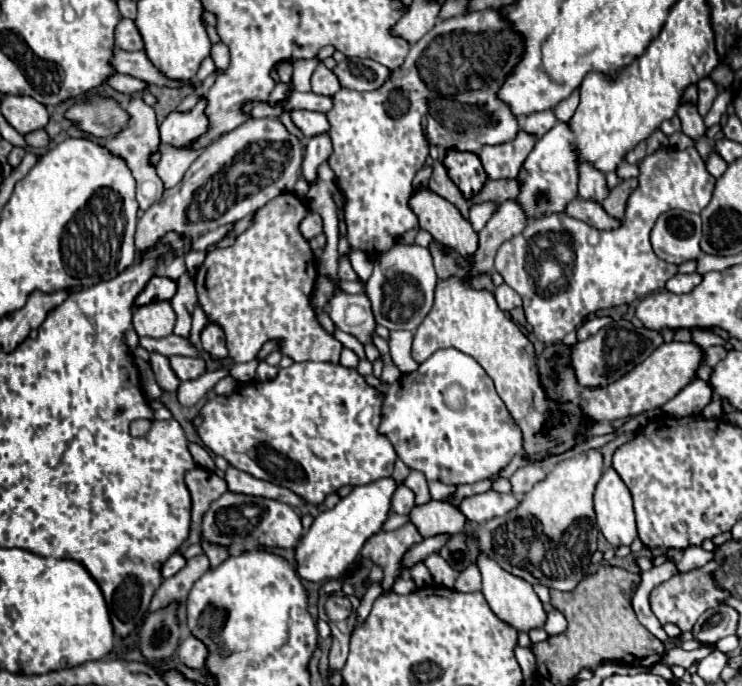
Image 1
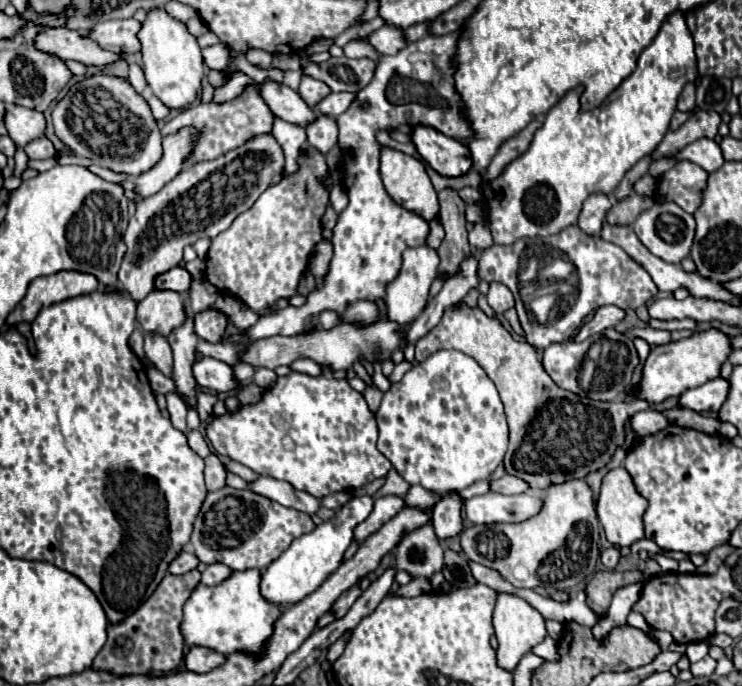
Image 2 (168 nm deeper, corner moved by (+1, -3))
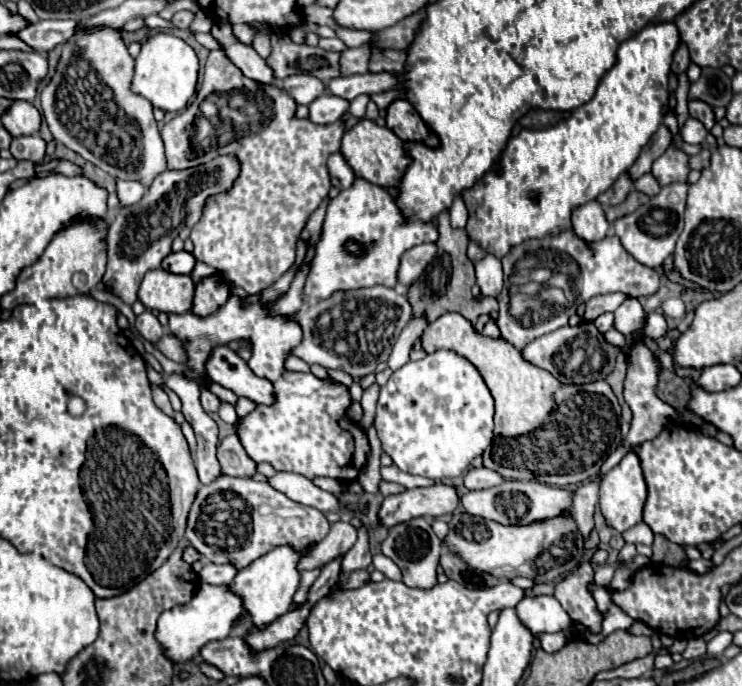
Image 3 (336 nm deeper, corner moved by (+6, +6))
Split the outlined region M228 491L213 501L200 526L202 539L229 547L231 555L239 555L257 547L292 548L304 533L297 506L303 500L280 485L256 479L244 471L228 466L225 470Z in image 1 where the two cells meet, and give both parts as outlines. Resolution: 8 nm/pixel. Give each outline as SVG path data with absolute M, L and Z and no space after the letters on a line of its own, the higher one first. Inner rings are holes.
M228 466L225 470L224 479L226 480L228 491L239 493L242 496L265 497L271 500L282 501L286 505L297 508L303 500L280 485L274 485L262 479L256 479L244 471L239 471L235 467Z
M227 491L213 501L210 510L204 514L200 526L202 539L216 545L229 547L231 555L239 555L257 547L292 548L299 544L304 533L301 516L291 505L265 497L242 496Z

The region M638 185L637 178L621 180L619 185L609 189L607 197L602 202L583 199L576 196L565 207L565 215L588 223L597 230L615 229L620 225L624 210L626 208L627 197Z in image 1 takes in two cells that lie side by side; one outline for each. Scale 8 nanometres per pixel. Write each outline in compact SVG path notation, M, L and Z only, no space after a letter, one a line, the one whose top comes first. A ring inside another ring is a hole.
M637 178L621 180L619 185L609 189L607 197L603 198L602 202L600 202L601 207L604 208L604 211L606 211L610 217L622 220L626 208L627 197L634 191L637 185Z
M579 196L567 203L565 215L584 221L597 230L615 229L620 225L620 220L610 217L601 207L600 202L583 199Z

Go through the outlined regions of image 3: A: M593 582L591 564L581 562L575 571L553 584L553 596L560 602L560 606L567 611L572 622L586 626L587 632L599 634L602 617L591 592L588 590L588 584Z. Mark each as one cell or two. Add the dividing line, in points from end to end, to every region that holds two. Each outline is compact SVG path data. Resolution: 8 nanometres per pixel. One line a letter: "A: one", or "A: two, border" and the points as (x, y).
A: one

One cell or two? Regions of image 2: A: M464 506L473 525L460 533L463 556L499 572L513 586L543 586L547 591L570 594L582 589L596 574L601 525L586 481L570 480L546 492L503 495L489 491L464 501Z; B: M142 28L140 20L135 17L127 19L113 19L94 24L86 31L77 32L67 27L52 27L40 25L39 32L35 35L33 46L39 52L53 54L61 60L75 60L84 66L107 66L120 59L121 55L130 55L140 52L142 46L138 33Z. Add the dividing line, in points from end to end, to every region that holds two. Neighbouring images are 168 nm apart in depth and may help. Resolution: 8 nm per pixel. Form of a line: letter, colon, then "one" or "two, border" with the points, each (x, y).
A: two, border (543, 492), (543, 502), (538, 512), (523, 521), (517, 523), (498, 522), (473, 525)
B: two, border (84, 31), (83, 34), (87, 38), (90, 38), (104, 49), (114, 51), (120, 55)

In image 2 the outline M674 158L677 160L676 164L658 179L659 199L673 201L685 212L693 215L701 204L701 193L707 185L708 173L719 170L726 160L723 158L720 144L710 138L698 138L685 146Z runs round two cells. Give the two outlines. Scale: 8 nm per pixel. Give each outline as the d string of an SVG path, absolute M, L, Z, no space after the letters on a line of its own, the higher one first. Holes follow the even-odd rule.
M698 138L695 142L685 146L674 158L677 161L694 162L708 173L719 170L726 161L723 158L720 144L710 138Z
M677 161L658 179L659 199L673 201L691 215L701 204L701 193L707 185L708 172L694 162Z

